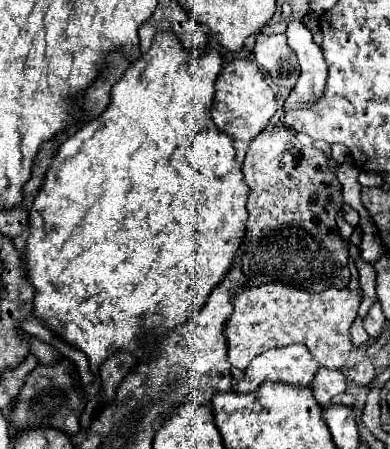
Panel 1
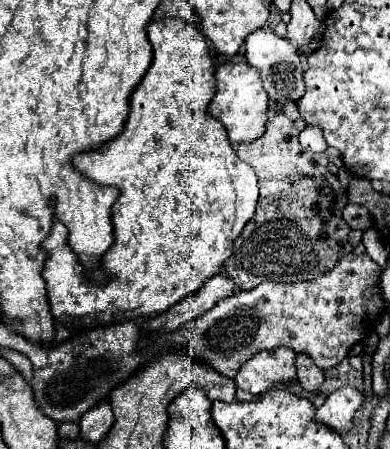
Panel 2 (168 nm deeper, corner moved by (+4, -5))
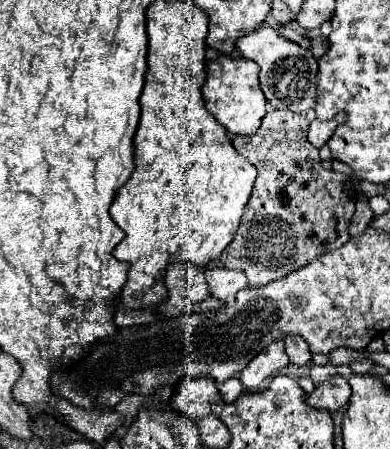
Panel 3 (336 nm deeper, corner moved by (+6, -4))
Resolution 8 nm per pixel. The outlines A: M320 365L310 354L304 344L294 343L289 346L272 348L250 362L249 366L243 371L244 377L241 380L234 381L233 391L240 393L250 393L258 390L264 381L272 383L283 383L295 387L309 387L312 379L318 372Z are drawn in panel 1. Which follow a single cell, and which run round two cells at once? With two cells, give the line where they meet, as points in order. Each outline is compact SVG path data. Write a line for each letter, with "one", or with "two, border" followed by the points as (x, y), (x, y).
A: one

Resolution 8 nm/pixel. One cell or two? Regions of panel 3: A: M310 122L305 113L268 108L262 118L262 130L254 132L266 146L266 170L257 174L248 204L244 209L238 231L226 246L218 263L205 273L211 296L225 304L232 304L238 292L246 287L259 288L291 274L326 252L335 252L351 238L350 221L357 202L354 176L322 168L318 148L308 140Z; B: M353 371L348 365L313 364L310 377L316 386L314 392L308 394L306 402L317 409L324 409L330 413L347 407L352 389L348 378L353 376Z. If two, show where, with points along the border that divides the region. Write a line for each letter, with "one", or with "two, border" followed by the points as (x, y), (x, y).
A: two, border (217, 263), (223, 264), (230, 269), (241, 269), (248, 280), (249, 286)
B: two, border (346, 381), (339, 373), (336, 373), (316, 386)

